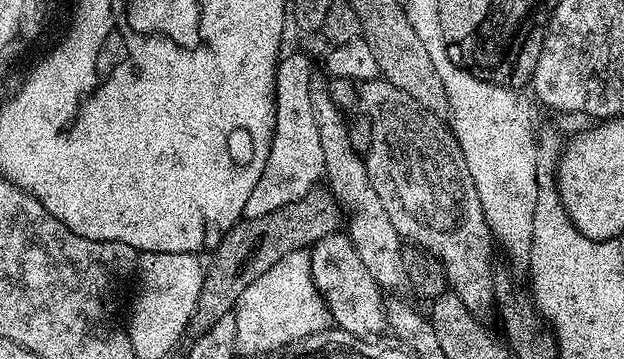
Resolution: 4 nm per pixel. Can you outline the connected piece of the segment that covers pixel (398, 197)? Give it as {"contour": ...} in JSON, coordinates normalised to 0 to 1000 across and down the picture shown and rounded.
{"contour":[[[614,217],[585,223],[575,237],[574,290],[579,304],[583,298],[587,320],[596,323],[587,454],[593,507],[599,507],[606,552],[612,552],[612,574],[619,582],[619,596],[625,596],[631,641],[638,641],[641,660],[655,682],[679,694],[708,730],[720,805],[734,830],[740,830],[740,841],[755,869],[774,875],[790,866],[795,833],[792,777],[788,780],[792,666],[776,604],[760,496],[753,496],[740,407],[734,407],[723,354],[707,326],[670,295],[670,284],[657,273],[657,262],[644,262],[638,240]]]}

